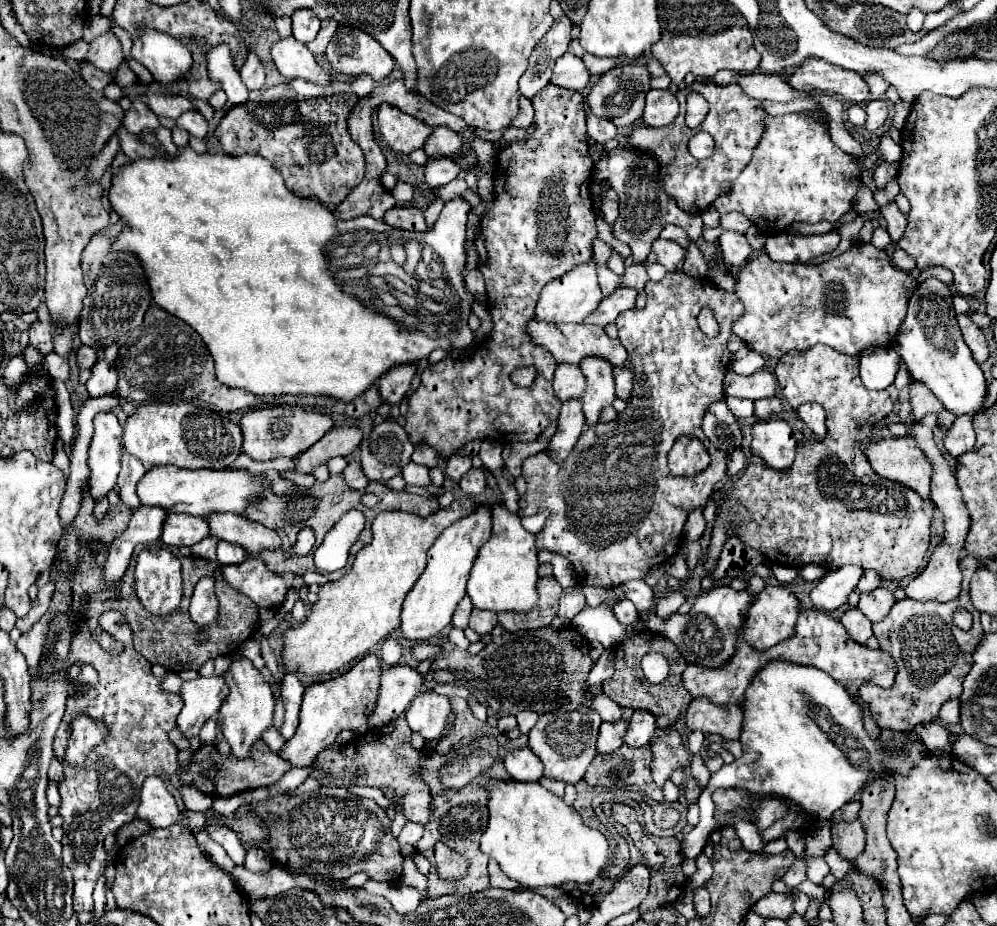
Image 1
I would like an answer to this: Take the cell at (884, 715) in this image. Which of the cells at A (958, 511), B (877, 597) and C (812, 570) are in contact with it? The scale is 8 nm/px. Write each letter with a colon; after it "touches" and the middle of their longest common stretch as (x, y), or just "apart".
A: touches (947, 600)
B: touches (885, 614)
C: apart

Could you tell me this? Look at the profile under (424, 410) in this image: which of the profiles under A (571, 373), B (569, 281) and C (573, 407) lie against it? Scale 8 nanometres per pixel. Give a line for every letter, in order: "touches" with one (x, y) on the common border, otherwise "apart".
A: touches (552, 384)
B: touches (554, 279)
C: touches (559, 410)

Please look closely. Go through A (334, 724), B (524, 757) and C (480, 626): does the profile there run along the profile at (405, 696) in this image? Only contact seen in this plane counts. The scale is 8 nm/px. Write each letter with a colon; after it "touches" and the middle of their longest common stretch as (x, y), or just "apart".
A: touches (376, 699)
B: apart
C: apart

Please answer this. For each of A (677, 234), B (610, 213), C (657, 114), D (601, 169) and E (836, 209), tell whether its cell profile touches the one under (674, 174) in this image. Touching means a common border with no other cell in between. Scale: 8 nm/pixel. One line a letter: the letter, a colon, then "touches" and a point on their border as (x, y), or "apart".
A: apart
B: apart
C: touches (668, 123)
D: touches (662, 179)
E: touches (753, 148)

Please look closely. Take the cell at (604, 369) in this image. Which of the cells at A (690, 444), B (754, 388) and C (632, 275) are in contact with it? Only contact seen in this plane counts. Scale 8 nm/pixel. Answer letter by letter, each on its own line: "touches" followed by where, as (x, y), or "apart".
A: apart
B: apart
C: apart

